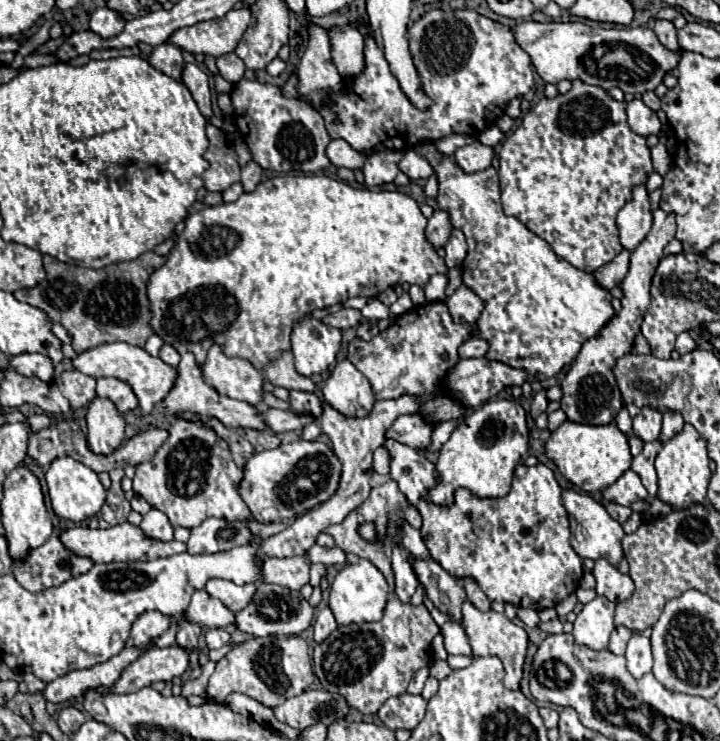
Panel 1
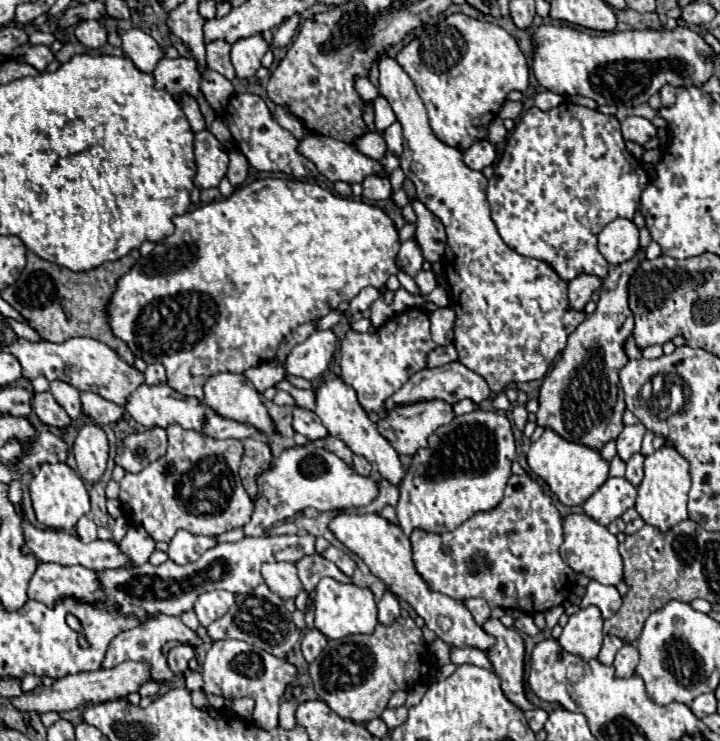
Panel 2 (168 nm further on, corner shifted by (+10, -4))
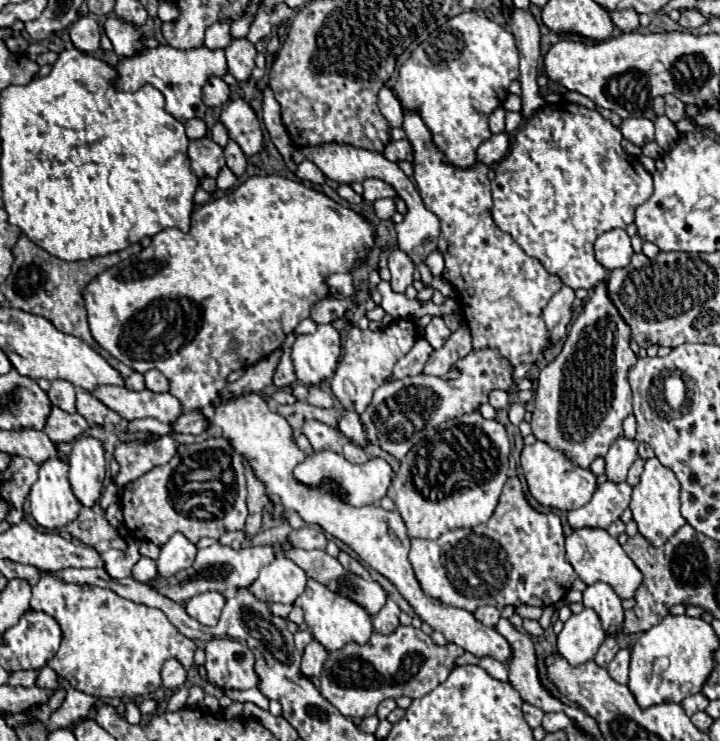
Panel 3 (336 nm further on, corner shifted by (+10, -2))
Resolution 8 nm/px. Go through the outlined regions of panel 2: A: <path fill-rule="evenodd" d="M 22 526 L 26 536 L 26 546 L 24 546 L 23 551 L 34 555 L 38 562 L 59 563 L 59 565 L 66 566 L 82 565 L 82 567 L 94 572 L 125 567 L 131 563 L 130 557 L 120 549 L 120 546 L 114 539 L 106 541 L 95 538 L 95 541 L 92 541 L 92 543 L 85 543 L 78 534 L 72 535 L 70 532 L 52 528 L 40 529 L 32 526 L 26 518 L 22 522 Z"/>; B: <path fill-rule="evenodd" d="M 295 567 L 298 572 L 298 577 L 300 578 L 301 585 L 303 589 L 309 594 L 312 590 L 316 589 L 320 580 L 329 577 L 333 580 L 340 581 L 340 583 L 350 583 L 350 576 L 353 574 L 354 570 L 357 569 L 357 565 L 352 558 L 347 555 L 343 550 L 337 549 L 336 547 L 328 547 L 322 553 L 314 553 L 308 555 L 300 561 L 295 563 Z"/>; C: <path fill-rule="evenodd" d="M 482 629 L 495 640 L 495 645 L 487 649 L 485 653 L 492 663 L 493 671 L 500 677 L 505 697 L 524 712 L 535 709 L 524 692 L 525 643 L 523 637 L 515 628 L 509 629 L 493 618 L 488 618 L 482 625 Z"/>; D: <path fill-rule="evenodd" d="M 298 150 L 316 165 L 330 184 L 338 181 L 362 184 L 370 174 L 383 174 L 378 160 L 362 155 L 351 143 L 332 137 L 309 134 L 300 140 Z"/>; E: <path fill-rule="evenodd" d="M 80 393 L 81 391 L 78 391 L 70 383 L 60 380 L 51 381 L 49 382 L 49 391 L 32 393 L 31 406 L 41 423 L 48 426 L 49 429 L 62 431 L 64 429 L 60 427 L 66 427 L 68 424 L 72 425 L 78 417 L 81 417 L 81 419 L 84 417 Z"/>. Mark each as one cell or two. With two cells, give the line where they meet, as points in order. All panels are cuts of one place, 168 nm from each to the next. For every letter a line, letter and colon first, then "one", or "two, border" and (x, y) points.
A: one
B: two, border (318, 553), (331, 560), (349, 576)
C: one
D: one
E: two, border (48, 392), (62, 407), (72, 422)

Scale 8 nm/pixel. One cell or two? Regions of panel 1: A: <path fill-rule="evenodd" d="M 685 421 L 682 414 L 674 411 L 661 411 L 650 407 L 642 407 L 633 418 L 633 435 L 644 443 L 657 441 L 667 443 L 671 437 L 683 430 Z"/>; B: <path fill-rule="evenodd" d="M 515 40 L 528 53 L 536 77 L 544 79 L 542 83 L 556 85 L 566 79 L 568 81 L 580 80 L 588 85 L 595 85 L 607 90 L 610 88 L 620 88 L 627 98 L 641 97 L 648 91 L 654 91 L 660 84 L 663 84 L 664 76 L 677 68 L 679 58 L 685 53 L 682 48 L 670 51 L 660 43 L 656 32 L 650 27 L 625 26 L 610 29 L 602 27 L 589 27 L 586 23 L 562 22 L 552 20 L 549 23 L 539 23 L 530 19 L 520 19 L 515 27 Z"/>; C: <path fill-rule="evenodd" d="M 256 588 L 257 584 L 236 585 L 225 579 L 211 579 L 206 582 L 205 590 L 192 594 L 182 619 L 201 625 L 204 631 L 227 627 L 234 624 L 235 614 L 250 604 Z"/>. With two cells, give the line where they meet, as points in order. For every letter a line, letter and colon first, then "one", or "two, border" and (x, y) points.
A: two, border (663, 414), (661, 428), (657, 436), (658, 439)
B: one
C: two, border (204, 590), (219, 600), (234, 614)

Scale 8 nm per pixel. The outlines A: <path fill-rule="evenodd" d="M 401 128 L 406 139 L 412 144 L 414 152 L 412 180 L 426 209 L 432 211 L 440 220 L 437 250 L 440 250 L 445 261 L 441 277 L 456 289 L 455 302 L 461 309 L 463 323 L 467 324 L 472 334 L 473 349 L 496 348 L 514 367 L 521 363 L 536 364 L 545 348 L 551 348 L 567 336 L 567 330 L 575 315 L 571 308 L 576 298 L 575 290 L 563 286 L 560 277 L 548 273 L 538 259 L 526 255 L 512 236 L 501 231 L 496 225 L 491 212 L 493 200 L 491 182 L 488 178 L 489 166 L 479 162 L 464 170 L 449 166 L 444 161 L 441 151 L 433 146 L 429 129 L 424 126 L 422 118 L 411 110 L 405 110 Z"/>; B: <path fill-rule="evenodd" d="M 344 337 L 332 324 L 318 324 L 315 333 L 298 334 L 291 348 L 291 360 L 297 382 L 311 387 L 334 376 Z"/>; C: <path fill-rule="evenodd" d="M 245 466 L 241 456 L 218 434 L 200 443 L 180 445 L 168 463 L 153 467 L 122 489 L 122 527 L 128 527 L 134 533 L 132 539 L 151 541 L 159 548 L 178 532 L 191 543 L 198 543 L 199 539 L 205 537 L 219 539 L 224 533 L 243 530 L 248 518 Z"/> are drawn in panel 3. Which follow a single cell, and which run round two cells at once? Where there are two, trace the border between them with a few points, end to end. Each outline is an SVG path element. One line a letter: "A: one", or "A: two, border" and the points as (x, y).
A: two, border (563, 286), (547, 301), (540, 311), (540, 320), (548, 333), (547, 347)
B: one
C: one

